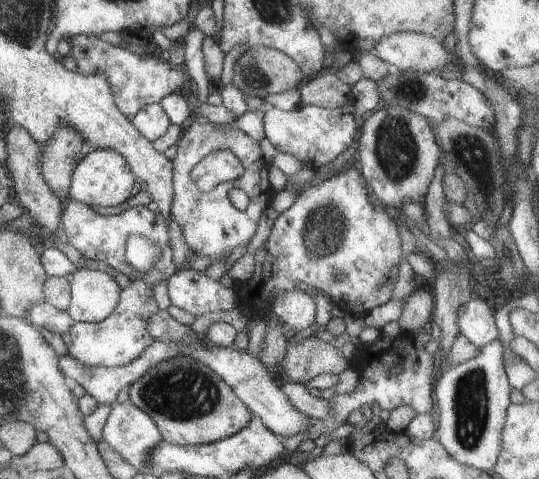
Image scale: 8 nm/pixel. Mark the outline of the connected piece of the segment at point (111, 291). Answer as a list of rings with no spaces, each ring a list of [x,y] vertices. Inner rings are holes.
[[[77,269],[70,283],[70,306],[67,313],[74,322],[99,323],[114,312],[121,288],[104,271]]]

